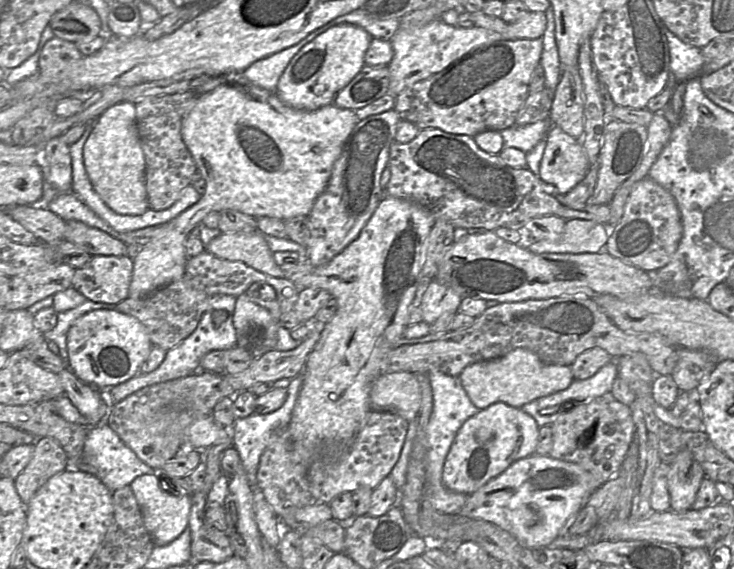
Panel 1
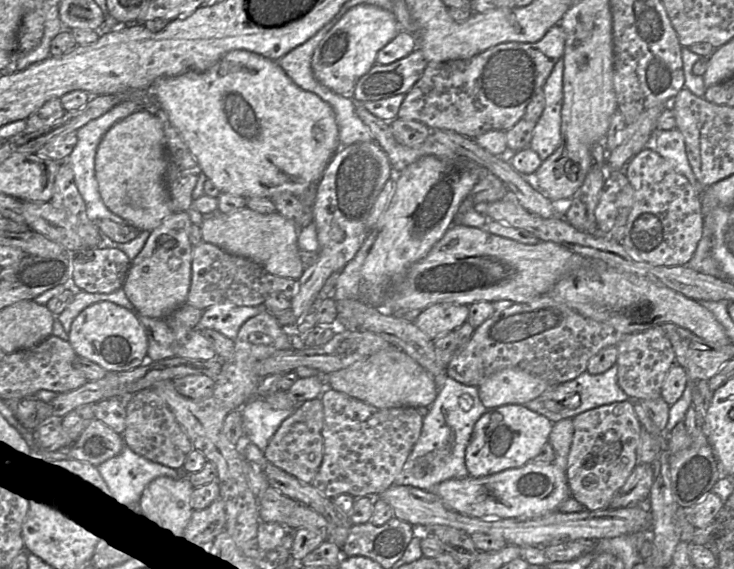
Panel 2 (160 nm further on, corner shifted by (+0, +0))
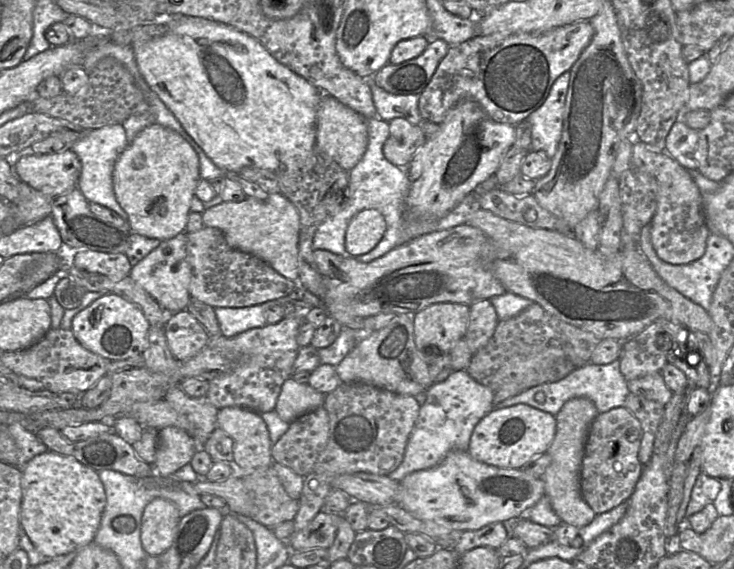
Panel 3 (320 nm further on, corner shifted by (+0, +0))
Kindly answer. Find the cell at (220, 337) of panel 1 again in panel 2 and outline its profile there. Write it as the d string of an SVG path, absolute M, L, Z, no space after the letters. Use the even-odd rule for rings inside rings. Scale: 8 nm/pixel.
M225 303L215 304L203 311L198 330L215 330L234 342L241 326L248 319L264 311L266 309L263 305L247 307Z

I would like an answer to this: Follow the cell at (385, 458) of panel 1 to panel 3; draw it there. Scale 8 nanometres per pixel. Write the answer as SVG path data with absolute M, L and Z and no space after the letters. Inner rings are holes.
M362 382L341 383L335 390L325 395L324 407L329 417L329 438L314 467L304 477L299 510L293 520L294 532L304 529L320 511L324 510L324 500L332 490L331 483L335 477L357 472L388 476L393 472L403 460L420 411L420 405L413 396L393 393Z

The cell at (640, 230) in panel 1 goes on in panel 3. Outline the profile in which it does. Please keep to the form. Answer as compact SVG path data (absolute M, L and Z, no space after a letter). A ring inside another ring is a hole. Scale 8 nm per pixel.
M633 138L632 168L651 174L657 181L657 208L650 222L651 242L657 256L670 264L682 265L703 256L710 230L703 207L703 195L689 171L664 151L655 151Z

